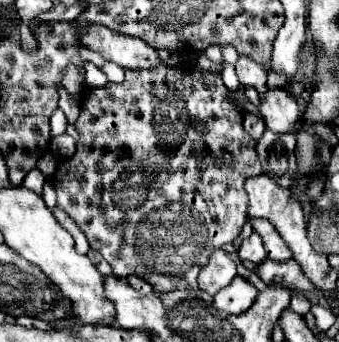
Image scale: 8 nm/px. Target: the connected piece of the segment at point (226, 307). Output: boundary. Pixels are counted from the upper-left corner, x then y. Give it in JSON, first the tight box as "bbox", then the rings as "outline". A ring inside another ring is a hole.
{"bbox":[215,275,257,315],"outline":[[[235,275],[235,279],[223,289],[219,291],[219,295],[215,295],[215,309],[217,311],[225,311],[229,315],[239,315],[239,313],[245,313],[257,299],[257,287],[241,277],[241,275]]]}

